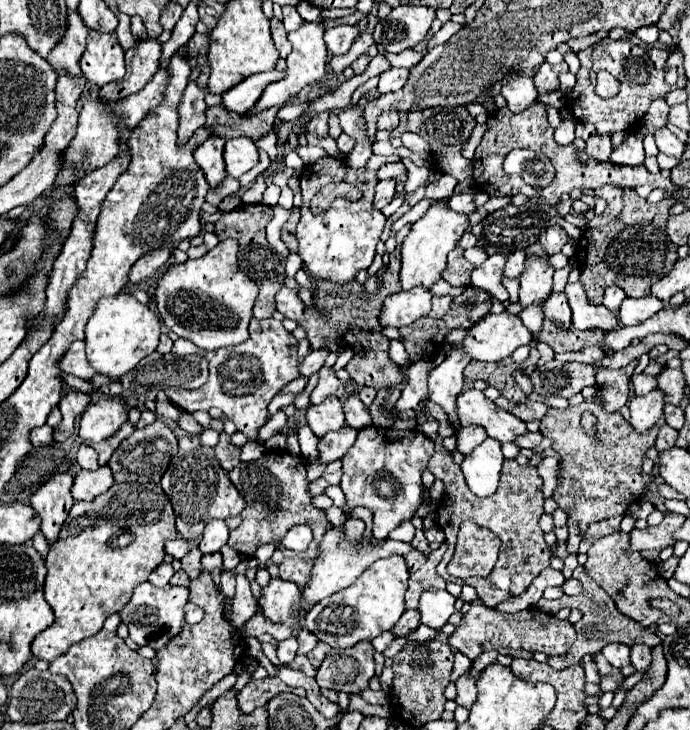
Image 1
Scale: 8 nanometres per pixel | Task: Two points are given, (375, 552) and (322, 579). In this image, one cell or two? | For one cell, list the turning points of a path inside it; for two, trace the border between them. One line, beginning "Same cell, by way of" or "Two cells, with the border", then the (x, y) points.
Same cell, by way of (348, 571)

